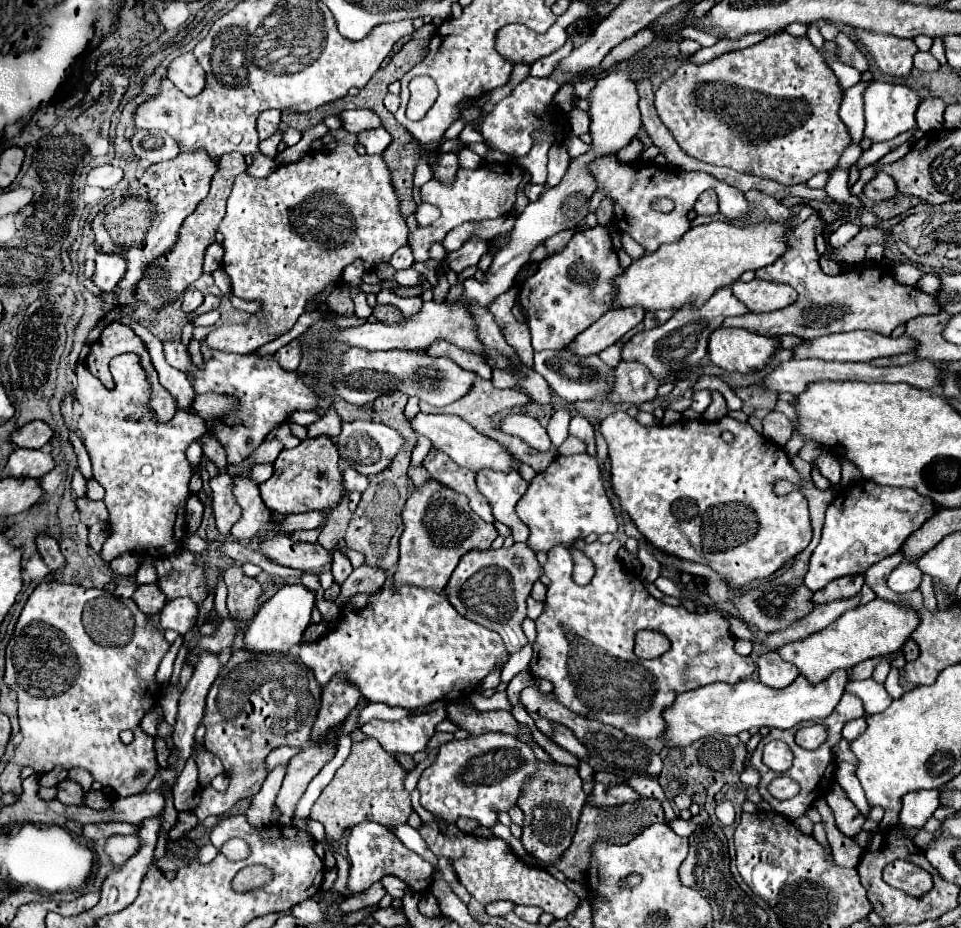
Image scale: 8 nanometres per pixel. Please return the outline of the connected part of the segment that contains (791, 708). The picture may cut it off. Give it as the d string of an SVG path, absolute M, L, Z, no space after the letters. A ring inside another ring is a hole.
M845 671L833 673L819 685L809 685L805 677L797 677L785 689L771 689L761 685L759 681L745 679L739 683L713 683L701 689L693 689L677 695L675 703L663 711L665 731L661 733L661 741L667 747L687 747L693 741L699 741L707 735L739 735L741 731L749 731L751 727L777 727L791 729L793 725L809 719L827 717L839 703L843 689L849 677Z

